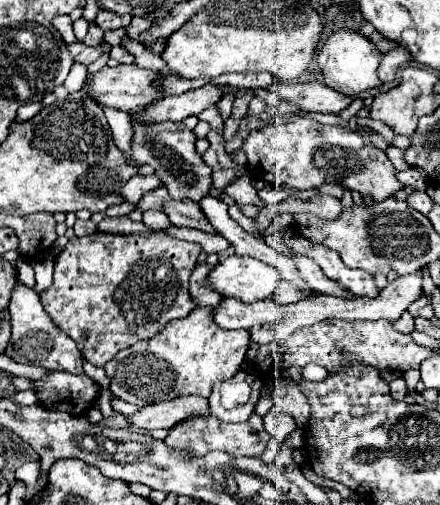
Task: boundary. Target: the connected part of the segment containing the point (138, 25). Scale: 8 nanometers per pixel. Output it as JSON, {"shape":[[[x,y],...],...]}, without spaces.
{"shape":[[[134,16],[134,18],[132,18],[132,22],[130,22],[130,26],[126,28],[126,32],[128,32],[134,40],[138,40],[140,32],[144,32],[144,30],[148,30],[148,28],[150,28],[150,20],[140,18],[140,16]]]}

